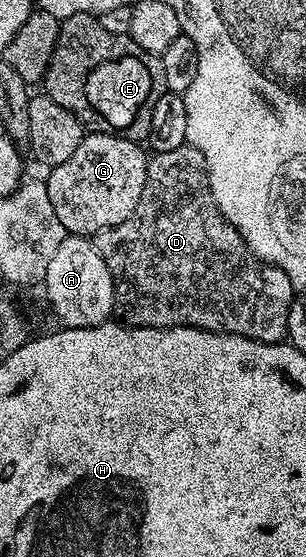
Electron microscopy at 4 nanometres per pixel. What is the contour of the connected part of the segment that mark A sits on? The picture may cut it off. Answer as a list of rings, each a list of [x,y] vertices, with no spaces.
[[[67,236],[48,260],[44,279],[46,298],[65,328],[92,328],[115,313],[114,277],[97,245],[86,236]]]

